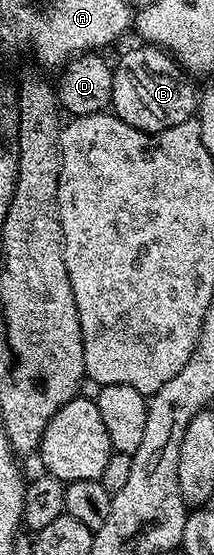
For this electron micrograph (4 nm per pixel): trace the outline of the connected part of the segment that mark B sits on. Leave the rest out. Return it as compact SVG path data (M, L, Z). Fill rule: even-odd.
M147 43L137 46L126 50L112 65L111 112L122 123L130 123L130 127L143 133L161 133L193 120L198 113L198 89L188 82L189 74L165 49Z

